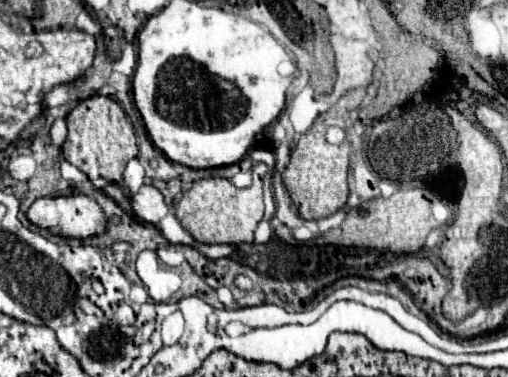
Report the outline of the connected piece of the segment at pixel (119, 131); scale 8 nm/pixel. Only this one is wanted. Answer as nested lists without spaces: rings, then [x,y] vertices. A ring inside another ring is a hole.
[[[91,96],[83,100],[79,106],[75,106],[67,116],[69,136],[63,144],[63,156],[73,166],[77,166],[81,172],[89,176],[89,180],[105,178],[107,182],[119,184],[123,180],[125,164],[137,156],[137,142],[131,122],[127,120],[127,114],[123,108],[105,96]]]

